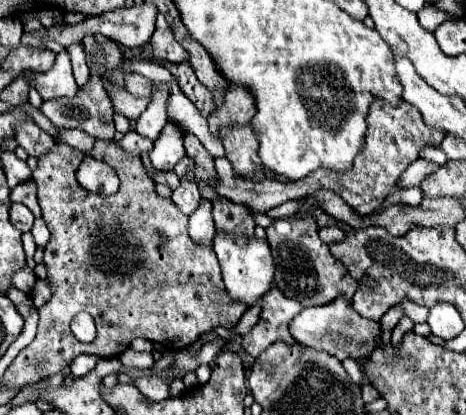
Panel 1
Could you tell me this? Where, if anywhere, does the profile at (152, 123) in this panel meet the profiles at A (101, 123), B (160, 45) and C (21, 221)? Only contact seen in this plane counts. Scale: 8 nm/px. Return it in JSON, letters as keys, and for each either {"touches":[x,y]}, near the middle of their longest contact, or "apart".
{"A":"apart","B":"apart","C":"apart"}

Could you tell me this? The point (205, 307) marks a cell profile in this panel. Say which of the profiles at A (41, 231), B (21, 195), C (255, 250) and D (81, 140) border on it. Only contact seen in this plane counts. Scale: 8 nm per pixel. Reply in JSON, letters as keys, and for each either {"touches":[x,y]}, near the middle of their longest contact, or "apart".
{"A":{"touches":[48,229]},"B":{"touches":[37,197]},"C":{"touches":[223,279]},"D":{"touches":[71,146]}}

